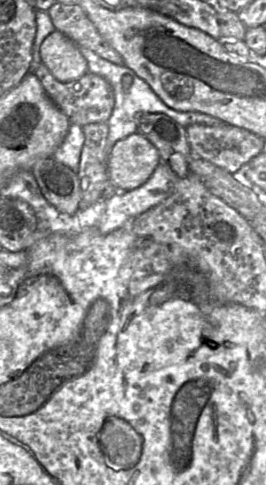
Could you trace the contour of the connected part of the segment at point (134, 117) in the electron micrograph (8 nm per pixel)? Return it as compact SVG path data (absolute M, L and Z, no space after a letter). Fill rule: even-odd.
M79 47L79 49L82 55L87 60L88 72L100 75L103 78L105 78L110 83L113 89L114 107L111 116L107 121L109 131L107 137L106 150L108 156L112 147L117 141L137 132L137 127L140 122L140 119L145 114L149 113L166 114L184 128L192 124L203 124L207 126L217 126L227 124L216 117L212 117L204 113L199 113L196 111L181 112L168 107L155 94L155 92L151 89L149 84L142 78L140 78L138 75L136 75L134 71L132 71L130 68L126 67L125 65L120 66L114 64L106 59L103 59L90 49L84 47Z

